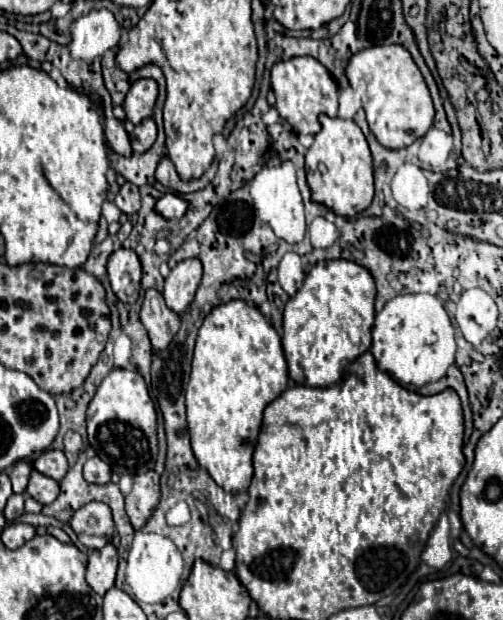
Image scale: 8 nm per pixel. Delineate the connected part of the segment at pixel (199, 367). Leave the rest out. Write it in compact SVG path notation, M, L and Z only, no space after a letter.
M231 300L211 310L199 328L185 398L193 454L217 482L217 486L221 486L225 492L243 492L249 488L253 480L253 450L257 446L263 410L267 404L281 396L281 392L287 388L287 382L289 374L281 338L257 306L249 306L243 300Z

